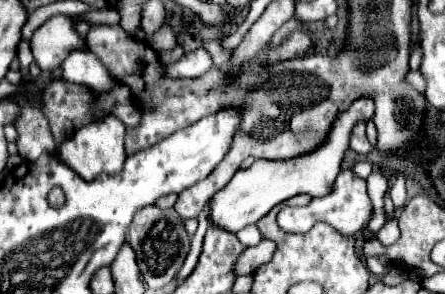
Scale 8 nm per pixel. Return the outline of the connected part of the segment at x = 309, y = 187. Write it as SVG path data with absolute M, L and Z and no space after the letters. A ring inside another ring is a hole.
M359 98L355 100L341 116L335 120L327 142L309 156L299 156L297 160L267 162L255 160L247 170L237 170L235 176L207 202L209 206L209 224L227 232L239 232L249 224L257 224L271 208L285 202L297 194L309 194L313 198L327 196L333 190L335 178L341 168L343 152L349 148L349 132L357 122L369 122L373 116L373 100Z

